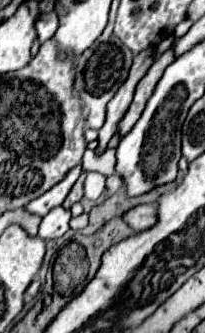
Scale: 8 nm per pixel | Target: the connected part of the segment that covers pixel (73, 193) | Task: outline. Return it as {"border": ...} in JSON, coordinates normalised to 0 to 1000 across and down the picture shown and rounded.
{"border":[[[400,517],[400,529],[371,541],[371,553],[351,559],[351,571],[341,571],[341,583],[322,589],[322,601],[312,601],[312,625],[341,625],[361,607],[380,607],[390,595],[400,595],[400,583],[410,583],[410,571],[400,571],[400,553],[410,553],[410,535],[420,535],[420,517]]]}

